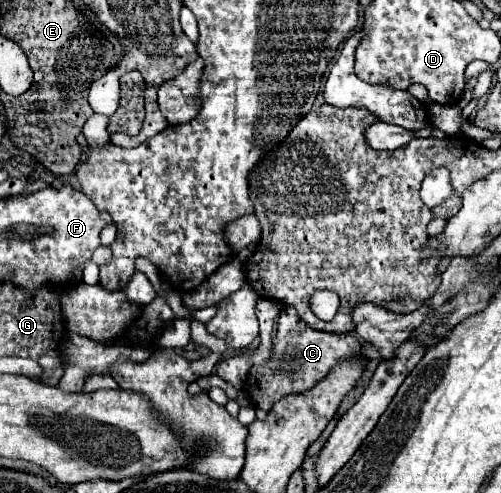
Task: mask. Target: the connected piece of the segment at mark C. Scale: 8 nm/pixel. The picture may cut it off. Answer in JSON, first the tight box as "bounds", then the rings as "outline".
{"bounds":[243,309,365,411],"outline":[[[293,309],[281,311],[279,329],[273,339],[273,357],[281,359],[279,361],[281,365],[277,371],[269,369],[267,363],[261,367],[255,367],[243,385],[243,391],[247,393],[247,397],[251,397],[251,401],[255,401],[255,407],[261,407],[265,411],[269,411],[275,405],[275,401],[283,399],[285,395],[303,393],[307,389],[313,389],[341,361],[363,361],[365,359],[361,355],[361,345],[355,337],[315,331],[307,323],[299,321],[299,317],[295,317]]]}

